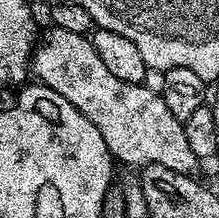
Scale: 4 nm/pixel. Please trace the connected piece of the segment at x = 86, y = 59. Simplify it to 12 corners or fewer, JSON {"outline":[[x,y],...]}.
{"outline":[[42,32],[31,71],[101,132],[112,160],[191,175],[162,95],[81,33]]}

